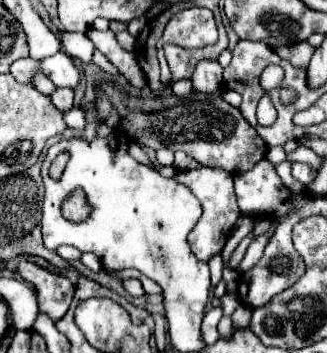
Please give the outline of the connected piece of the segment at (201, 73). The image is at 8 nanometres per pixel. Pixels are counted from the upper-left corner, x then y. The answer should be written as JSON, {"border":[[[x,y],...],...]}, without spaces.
{"border":[[[201,61],[191,77],[193,91],[215,93],[223,85],[223,69],[217,61]]]}

